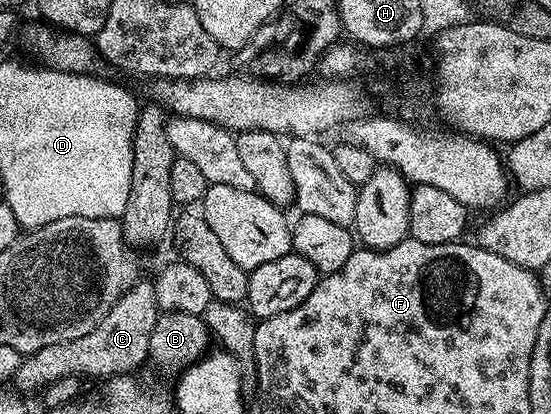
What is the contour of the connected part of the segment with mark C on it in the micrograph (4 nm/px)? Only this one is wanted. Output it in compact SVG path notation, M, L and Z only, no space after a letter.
M152 281L134 282L133 287L114 304L111 312L99 320L97 327L87 332L87 336L79 336L79 340L67 340L63 344L47 344L47 348L39 348L34 354L24 355L22 364L17 369L16 389L21 392L40 392L55 380L67 376L106 380L113 375L136 371L136 366L141 366L144 362L146 364L149 358L148 344L158 313Z

